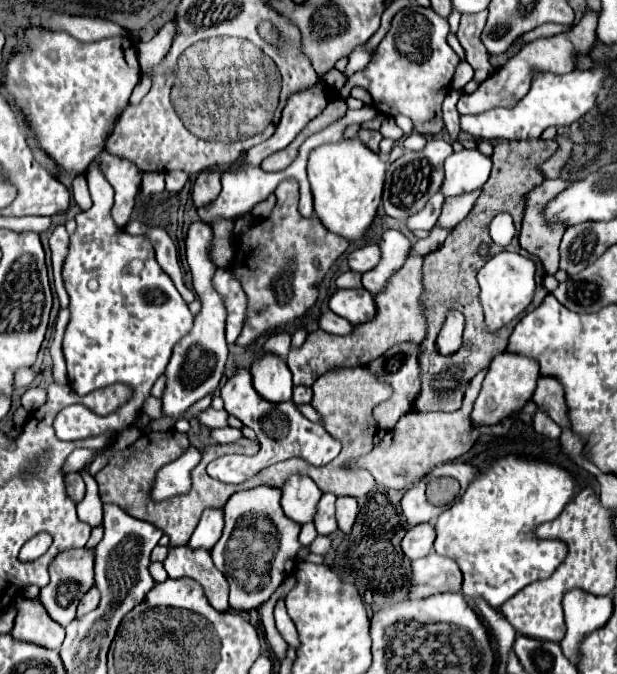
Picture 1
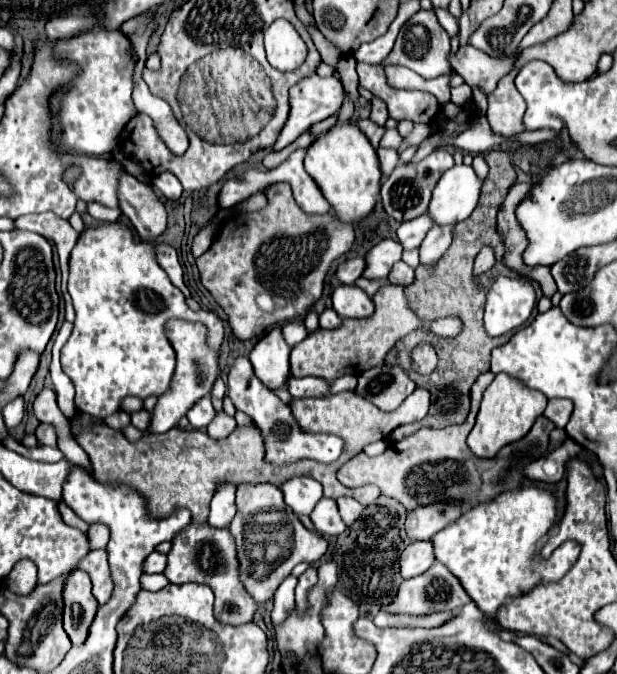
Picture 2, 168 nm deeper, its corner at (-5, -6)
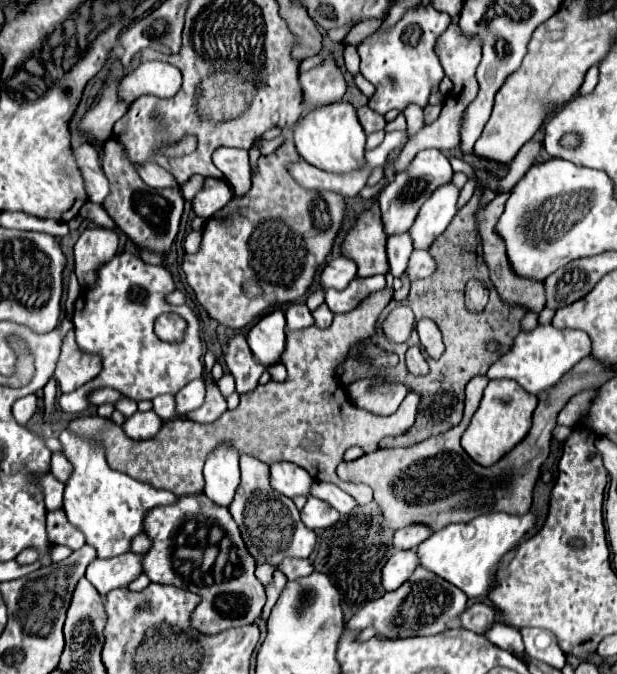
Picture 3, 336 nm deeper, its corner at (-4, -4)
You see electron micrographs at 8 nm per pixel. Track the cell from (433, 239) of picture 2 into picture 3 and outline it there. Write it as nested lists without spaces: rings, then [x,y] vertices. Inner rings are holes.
[[[413,250],[409,266],[407,266],[407,274],[411,280],[429,278],[435,274],[435,268],[437,268],[437,264],[429,250]]]

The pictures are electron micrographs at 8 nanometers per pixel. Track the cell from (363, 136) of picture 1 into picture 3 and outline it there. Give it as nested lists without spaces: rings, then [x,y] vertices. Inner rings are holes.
[[[369,106],[359,108],[359,110],[357,110],[357,116],[359,116],[359,122],[361,122],[361,126],[363,126],[363,130],[365,130],[367,134],[379,132],[379,130],[383,130],[385,124],[387,124],[385,118],[383,118],[381,114],[373,112]]]

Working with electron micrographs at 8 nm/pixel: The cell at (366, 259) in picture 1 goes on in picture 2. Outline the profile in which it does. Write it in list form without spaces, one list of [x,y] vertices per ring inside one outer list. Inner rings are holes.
[[[358,256],[358,258],[350,258],[350,260],[346,260],[346,262],[342,262],[342,264],[338,266],[336,278],[338,278],[342,284],[354,284],[354,282],[362,276],[364,268],[366,268],[364,258],[360,258],[360,256]]]

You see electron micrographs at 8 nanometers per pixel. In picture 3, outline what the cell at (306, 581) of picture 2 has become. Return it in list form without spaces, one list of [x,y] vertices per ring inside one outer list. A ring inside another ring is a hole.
[[[289,558],[289,560],[283,560],[279,570],[285,572],[285,576],[289,580],[297,580],[301,576],[309,576],[313,572],[313,564],[309,560],[293,560],[293,558]]]

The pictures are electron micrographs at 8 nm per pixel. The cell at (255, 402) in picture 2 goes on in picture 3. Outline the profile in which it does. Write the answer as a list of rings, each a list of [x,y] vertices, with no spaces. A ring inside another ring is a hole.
[[[233,336],[227,346],[225,354],[227,370],[233,374],[237,384],[237,394],[249,394],[259,384],[259,378],[265,370],[263,364],[259,364],[247,346],[245,336]]]

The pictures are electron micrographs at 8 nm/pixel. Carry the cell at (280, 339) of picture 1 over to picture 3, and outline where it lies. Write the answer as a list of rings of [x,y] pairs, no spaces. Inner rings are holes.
[[[293,302],[285,310],[287,316],[287,330],[303,330],[313,324],[313,316],[305,302]]]

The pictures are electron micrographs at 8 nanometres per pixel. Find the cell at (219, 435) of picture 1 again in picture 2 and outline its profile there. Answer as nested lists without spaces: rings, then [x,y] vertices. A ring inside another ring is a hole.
[[[224,410],[216,412],[214,420],[206,426],[206,430],[208,430],[208,434],[210,434],[212,438],[224,438],[224,436],[228,436],[234,428],[236,428],[234,418],[232,418],[232,416],[228,416]]]

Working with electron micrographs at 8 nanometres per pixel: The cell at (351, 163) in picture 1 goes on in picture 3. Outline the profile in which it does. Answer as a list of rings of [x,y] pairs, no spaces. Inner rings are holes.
[[[337,102],[311,110],[303,120],[299,120],[293,134],[299,156],[315,168],[331,174],[347,174],[363,168],[365,164],[365,132],[357,120],[355,108],[349,102]]]

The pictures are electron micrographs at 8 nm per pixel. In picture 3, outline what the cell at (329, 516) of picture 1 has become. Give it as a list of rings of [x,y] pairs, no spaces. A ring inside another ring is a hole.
[[[309,496],[307,498],[307,504],[305,508],[301,510],[301,520],[307,528],[329,528],[333,526],[337,520],[339,520],[339,512],[335,508],[331,508],[327,502],[315,498],[315,496]]]

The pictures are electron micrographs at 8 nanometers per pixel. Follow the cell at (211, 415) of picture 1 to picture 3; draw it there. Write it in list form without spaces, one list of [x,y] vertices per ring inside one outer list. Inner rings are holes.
[[[195,380],[195,382],[187,384],[181,392],[177,392],[175,400],[177,400],[177,410],[179,410],[181,416],[193,412],[195,408],[201,408],[203,400],[205,400],[205,384],[203,384],[203,380]]]

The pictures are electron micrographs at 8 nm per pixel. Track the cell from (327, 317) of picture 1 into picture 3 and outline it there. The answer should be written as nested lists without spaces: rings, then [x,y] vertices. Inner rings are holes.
[[[321,304],[321,306],[313,312],[313,318],[315,318],[315,326],[317,326],[317,328],[329,328],[329,324],[333,322],[333,312],[327,308],[327,304]]]

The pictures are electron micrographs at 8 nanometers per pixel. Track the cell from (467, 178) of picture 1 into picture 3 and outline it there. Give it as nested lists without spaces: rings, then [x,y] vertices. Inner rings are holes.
[[[453,182],[443,184],[421,206],[417,220],[409,230],[415,248],[429,248],[433,240],[451,224],[451,220],[459,212],[457,208],[459,192],[461,190]]]

